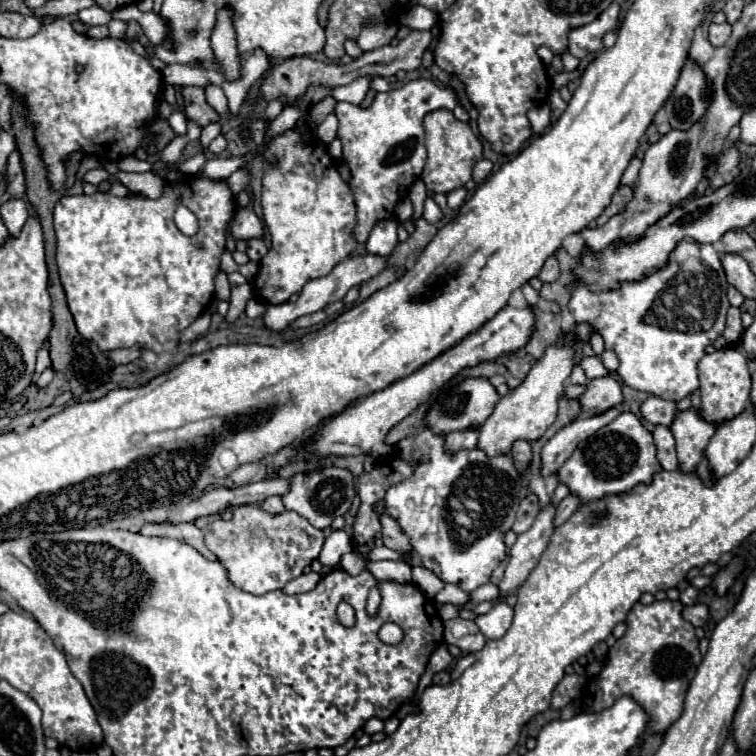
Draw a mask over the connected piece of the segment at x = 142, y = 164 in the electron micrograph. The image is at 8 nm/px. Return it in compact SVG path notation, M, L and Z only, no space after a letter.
M134 155L127 156L119 160L118 166L120 170L131 173L142 173L152 170L151 163L139 160Z

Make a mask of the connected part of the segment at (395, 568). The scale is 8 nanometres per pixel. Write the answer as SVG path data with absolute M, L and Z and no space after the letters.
M389 560L367 562L367 570L375 576L377 582L401 582L401 584L413 582L411 566L403 562L389 562Z

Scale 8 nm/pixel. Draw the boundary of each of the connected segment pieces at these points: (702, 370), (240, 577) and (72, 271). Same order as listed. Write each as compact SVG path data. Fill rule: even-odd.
M723 348L723 350L715 350L713 354L705 354L699 360L699 390L701 390L701 406L697 410L697 414L717 426L723 422L729 422L731 418L735 418L737 414L741 414L747 404L749 404L749 390L751 390L751 374L747 368L747 356L743 354L741 348Z
M239 506L233 510L229 522L215 520L207 526L205 544L229 570L229 578L235 586L251 594L267 594L301 576L319 556L325 536L295 512L285 510L281 514L267 514L259 506Z
M181 174L177 180L167 182L159 200L147 196L117 198L103 192L91 196L63 196L53 211L57 266L77 332L105 352L131 348L135 344L145 344L155 354L175 350L181 330L205 312L215 294L213 280L219 272L219 260L225 252L227 230L231 230L233 216L235 196L227 182L199 174ZM177 204L187 206L197 216L199 232L195 236L185 236L177 230L173 222Z

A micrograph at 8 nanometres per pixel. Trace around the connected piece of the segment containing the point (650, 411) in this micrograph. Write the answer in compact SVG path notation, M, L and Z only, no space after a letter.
M649 396L641 404L641 416L651 424L671 426L671 422L675 420L675 412L677 412L677 404L671 400L663 400L659 396Z

